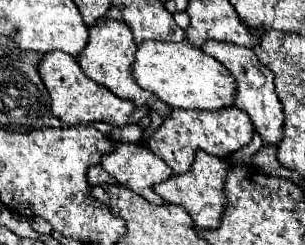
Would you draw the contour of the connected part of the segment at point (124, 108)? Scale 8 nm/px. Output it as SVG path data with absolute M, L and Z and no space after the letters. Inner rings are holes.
M51 51L45 55L43 63L39 63L37 69L51 95L51 111L61 121L65 121L65 125L87 125L91 121L107 121L117 127L125 127L149 115L149 107L145 105L139 107L129 99L121 99L113 95L107 87L85 77L73 55L65 55L63 51Z

